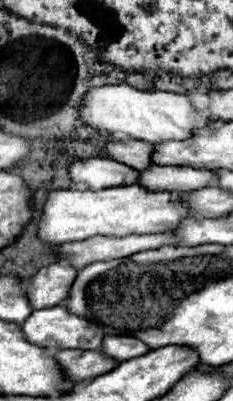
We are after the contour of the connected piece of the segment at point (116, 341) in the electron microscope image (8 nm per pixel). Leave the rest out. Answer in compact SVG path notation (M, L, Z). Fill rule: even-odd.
M106 335L102 341L102 351L110 357L114 357L116 361L128 361L134 357L140 357L144 353L148 353L150 349L146 347L146 343L142 343L140 339L134 337L126 337L126 335Z

